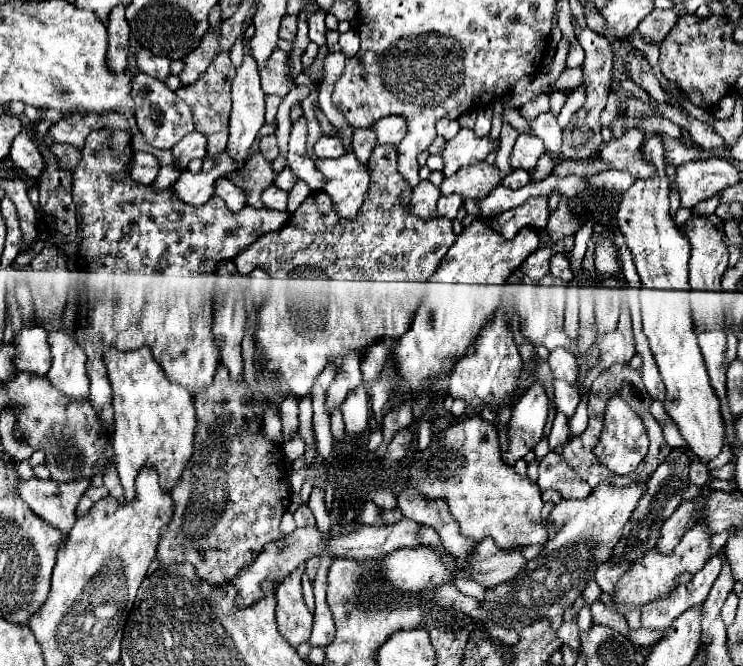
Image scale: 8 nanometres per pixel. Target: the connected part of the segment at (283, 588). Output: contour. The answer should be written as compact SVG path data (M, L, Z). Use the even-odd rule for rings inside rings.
M301 564L295 572L291 572L285 580L275 589L275 616L277 616L277 628L281 636L297 648L299 644L307 642L311 636L311 624L313 616L307 610L303 602L301 588L301 574L305 566Z

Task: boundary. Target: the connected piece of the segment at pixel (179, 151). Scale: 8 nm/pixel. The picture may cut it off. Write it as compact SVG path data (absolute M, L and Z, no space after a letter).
M193 132L193 134L187 134L181 142L177 142L173 148L171 148L171 154L175 158L175 166L183 172L187 170L187 164L193 160L193 158L205 158L205 136L199 134L199 132Z

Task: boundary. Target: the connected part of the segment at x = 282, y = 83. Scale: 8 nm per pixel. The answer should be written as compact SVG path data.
M275 50L267 62L267 66L259 72L261 74L261 86L267 94L279 94L285 96L293 84L289 82L289 74L287 74L287 66L289 66L289 52L285 50Z

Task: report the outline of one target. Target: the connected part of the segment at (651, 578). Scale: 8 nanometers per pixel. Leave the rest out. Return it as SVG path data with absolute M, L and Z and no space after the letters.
M697 522L695 526L691 526L691 530L685 532L681 542L675 546L673 554L657 554L657 550L647 550L647 554L641 560L637 560L615 586L613 600L619 604L619 614L623 614L629 606L643 606L649 600L669 594L677 586L675 578L679 574L683 572L695 574L697 570L701 570L709 560L709 546L711 546L711 534L707 530L707 524Z

